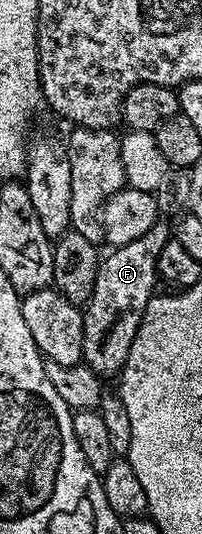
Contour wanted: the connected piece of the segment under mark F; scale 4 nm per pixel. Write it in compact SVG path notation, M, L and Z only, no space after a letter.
M156 223L145 235L133 239L133 243L112 248L111 254L99 263L92 295L83 309L83 359L82 364L98 373L100 378L114 378L122 374L133 347L133 339L143 325L143 312L151 297L156 296L155 264L165 243L173 240L173 229L164 223Z

